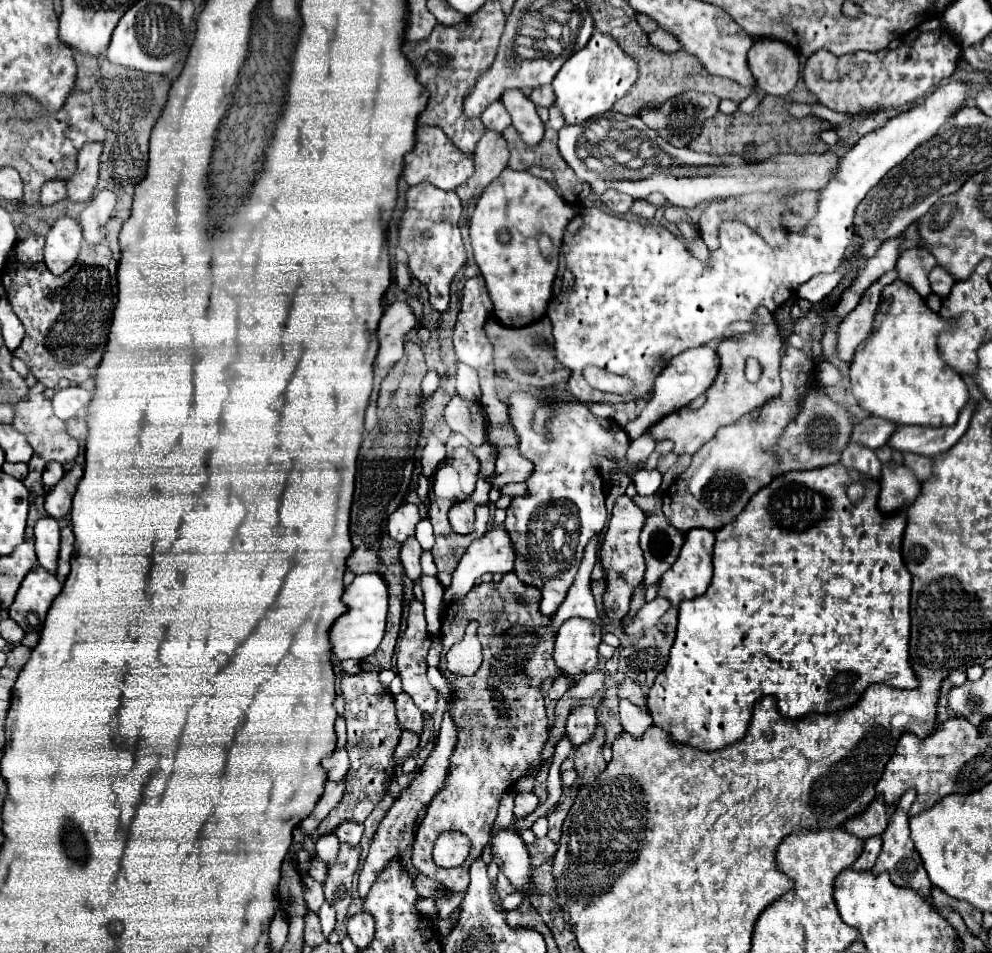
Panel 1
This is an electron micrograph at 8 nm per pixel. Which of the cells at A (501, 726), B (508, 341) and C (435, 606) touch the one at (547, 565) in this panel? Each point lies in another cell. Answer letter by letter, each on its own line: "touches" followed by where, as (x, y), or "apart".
A: touches (536, 588)
B: touches (530, 388)
C: apart

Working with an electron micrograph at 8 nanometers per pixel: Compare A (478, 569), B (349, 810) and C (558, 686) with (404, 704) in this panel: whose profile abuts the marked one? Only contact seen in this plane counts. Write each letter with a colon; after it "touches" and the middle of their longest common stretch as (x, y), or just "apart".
A: apart
B: touches (395, 714)
C: apart

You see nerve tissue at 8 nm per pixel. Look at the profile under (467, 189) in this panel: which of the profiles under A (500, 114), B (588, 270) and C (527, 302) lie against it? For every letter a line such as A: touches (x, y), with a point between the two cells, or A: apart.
A: touches (494, 129)
B: apart
C: touches (490, 182)

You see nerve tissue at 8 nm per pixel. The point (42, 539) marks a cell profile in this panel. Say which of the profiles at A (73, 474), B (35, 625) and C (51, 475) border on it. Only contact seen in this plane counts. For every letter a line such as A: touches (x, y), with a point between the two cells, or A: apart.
A: touches (54, 517)
B: touches (46, 569)
C: apart

